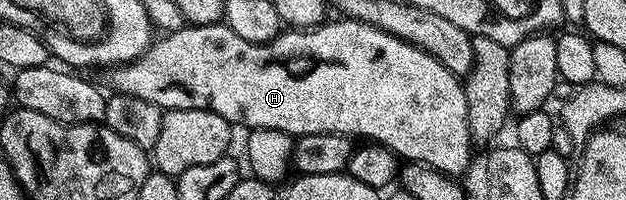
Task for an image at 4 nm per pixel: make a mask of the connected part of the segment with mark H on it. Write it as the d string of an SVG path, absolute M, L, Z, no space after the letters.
M340 17L339 22L324 21L318 26L310 28L287 28L284 29L271 42L250 42L237 32L233 32L225 24L213 26L193 26L185 24L177 32L163 34L154 41L150 50L144 52L140 58L121 66L116 66L110 71L111 90L125 96L137 96L140 100L149 100L149 104L157 104L160 110L180 110L181 108L197 108L198 110L212 110L217 116L224 118L226 122L236 127L247 126L251 130L280 130L292 136L301 134L340 134L352 140L366 140L376 146L384 146L395 153L395 157L407 162L421 162L429 168L435 168L439 174L459 176L467 170L471 162L471 146L473 139L469 128L469 116L467 115L467 97L463 91L464 83L460 75L449 72L441 60L429 56L421 48L413 43L401 40L389 32L385 32L380 26L370 26L359 22L356 18Z

